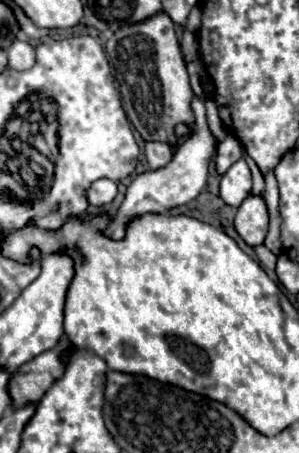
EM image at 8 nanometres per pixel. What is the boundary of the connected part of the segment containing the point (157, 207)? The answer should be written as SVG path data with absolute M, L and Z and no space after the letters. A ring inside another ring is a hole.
M198 97L194 99L192 109L194 109L194 115L196 115L196 123L192 127L192 133L188 135L184 145L174 153L174 159L166 167L156 169L156 171L146 171L146 173L138 175L130 183L130 187L126 191L126 199L124 199L122 207L118 209L118 213L114 215L110 227L108 227L108 237L122 239L124 237L124 227L126 227L128 219L144 215L148 211L150 213L166 213L168 209L172 209L176 205L190 203L206 187L208 165L210 165L210 159L214 157L214 151L216 151L214 149L214 137L212 137L212 133L208 129L208 123L206 123L204 103Z

